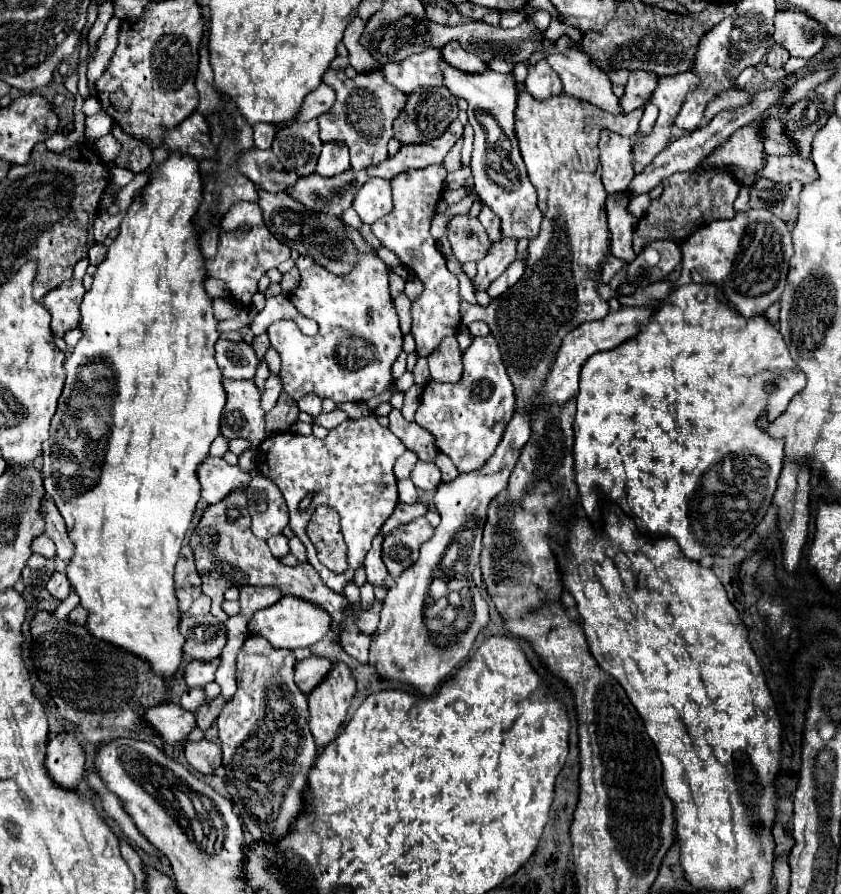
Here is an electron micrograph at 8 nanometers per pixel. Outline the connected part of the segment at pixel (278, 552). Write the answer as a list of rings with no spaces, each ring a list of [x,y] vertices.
[[[275,535],[268,541],[268,547],[270,547],[270,551],[272,551],[272,555],[276,557],[276,559],[282,559],[282,557],[286,557],[288,553],[290,553],[290,547],[288,547],[288,538],[284,535]]]

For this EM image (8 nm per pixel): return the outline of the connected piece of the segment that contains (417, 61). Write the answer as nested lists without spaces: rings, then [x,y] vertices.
[[[424,49],[418,55],[410,55],[404,61],[388,61],[382,65],[386,81],[398,87],[402,93],[412,93],[418,87],[442,85],[442,73],[438,71],[440,49]]]

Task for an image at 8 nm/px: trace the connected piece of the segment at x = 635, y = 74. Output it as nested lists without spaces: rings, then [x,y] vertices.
[[[632,71],[630,79],[626,83],[626,91],[620,99],[622,113],[630,113],[630,111],[642,107],[642,103],[650,101],[656,85],[658,85],[658,75],[656,73]]]

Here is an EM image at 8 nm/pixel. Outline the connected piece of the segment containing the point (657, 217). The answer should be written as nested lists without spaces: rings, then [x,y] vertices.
[[[694,169],[676,173],[664,181],[664,193],[660,199],[652,201],[646,217],[636,225],[634,231],[634,251],[640,253],[646,243],[656,239],[684,241],[694,229],[708,225],[710,221],[734,217],[734,199],[738,197],[736,181],[726,173],[714,170]]]

